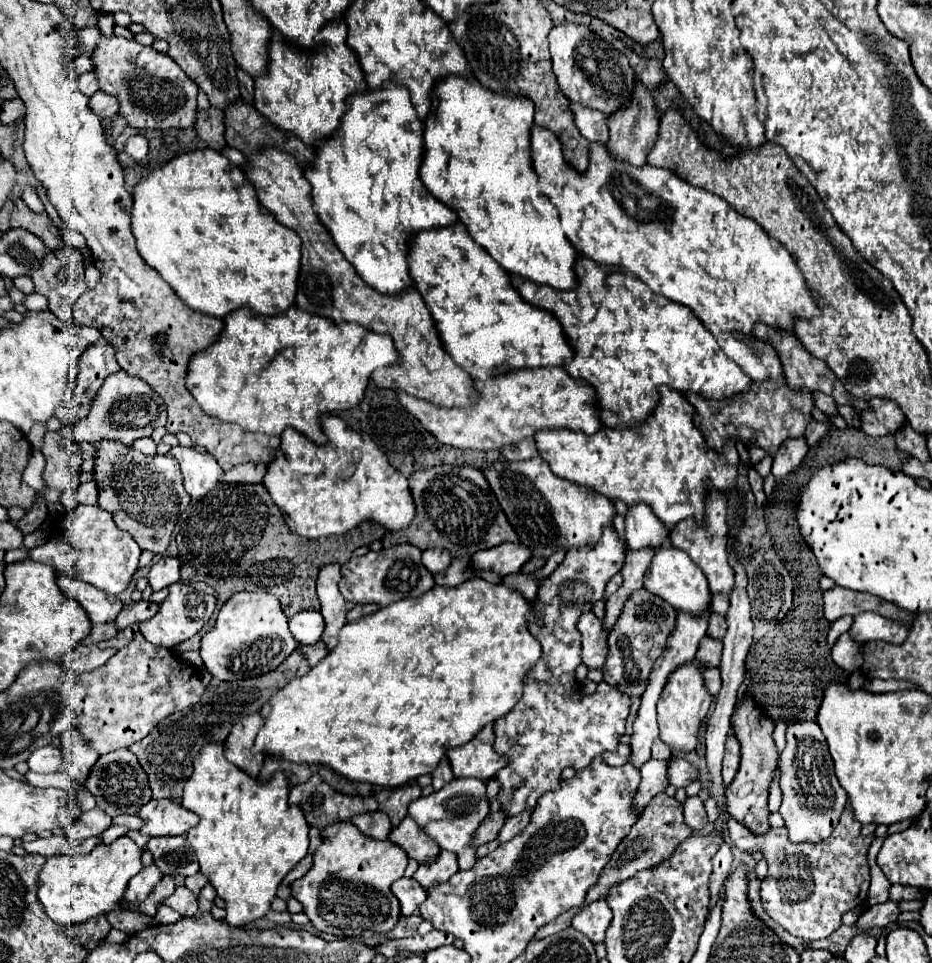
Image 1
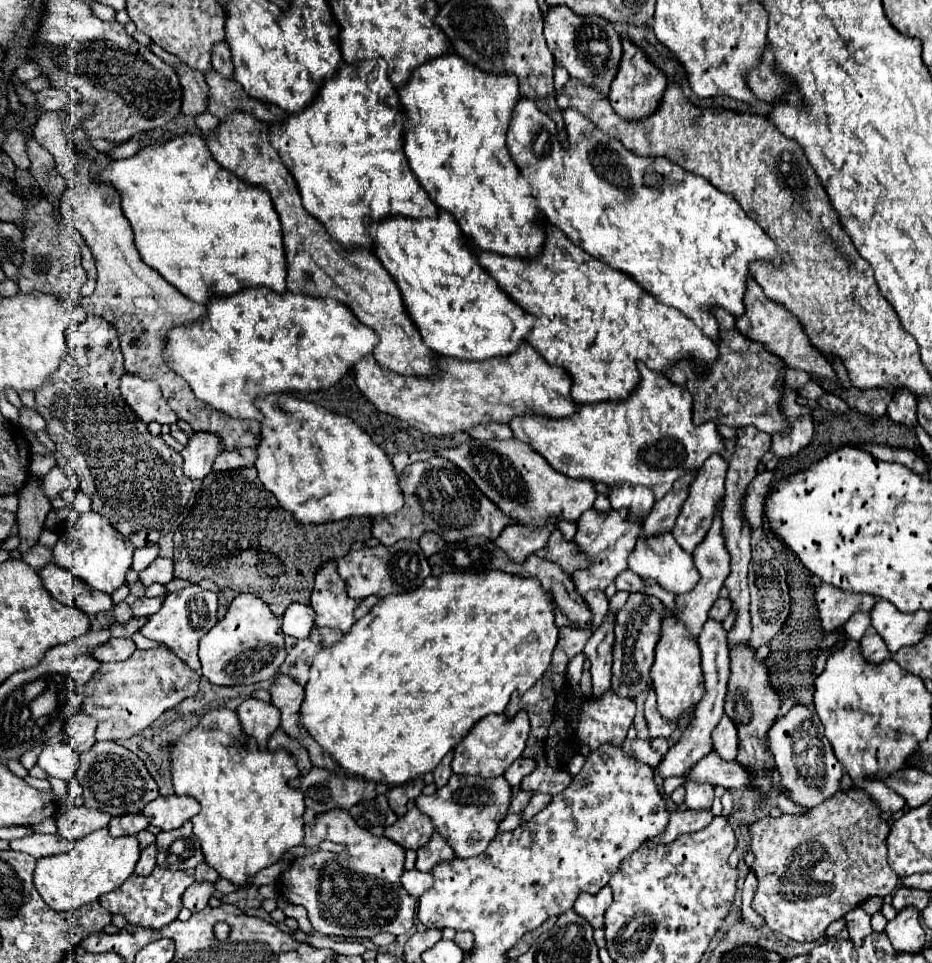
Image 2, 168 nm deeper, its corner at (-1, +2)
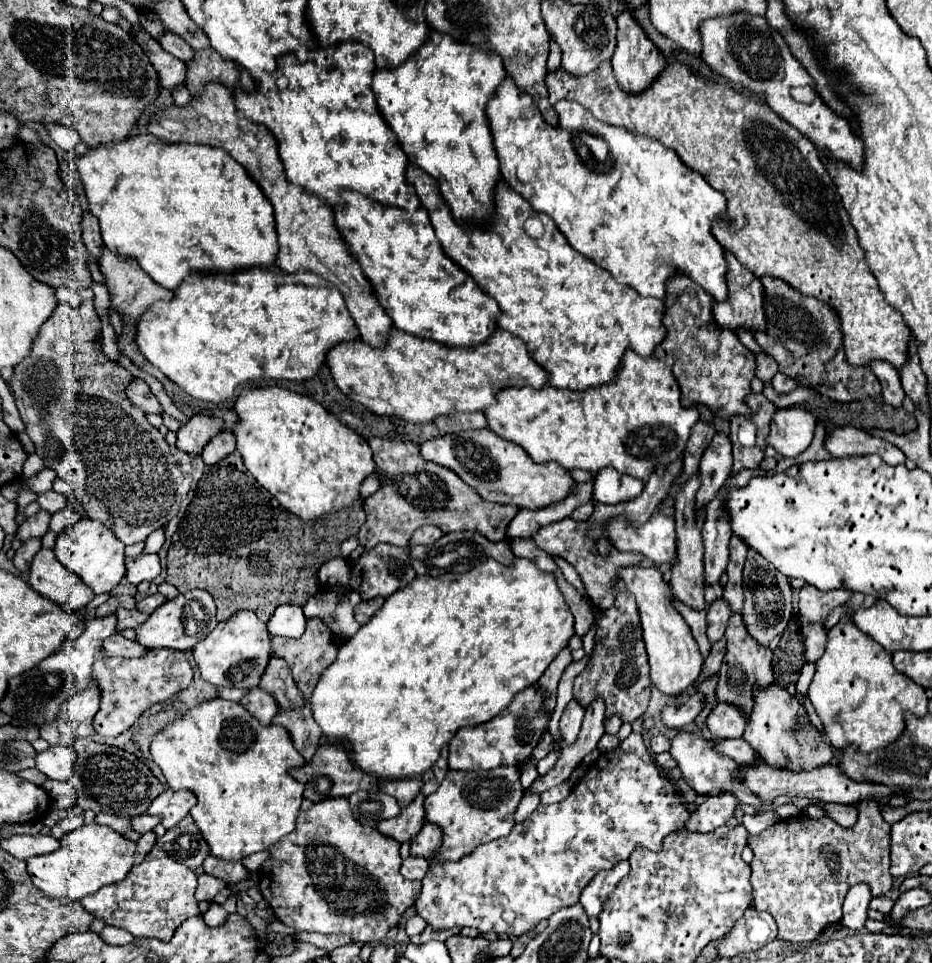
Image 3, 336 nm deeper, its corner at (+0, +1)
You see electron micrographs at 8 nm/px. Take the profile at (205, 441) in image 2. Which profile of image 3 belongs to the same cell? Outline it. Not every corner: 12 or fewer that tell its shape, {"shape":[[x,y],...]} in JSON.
{"shape":[[195,414],[179,428],[177,448],[201,456],[223,430],[221,420]]}

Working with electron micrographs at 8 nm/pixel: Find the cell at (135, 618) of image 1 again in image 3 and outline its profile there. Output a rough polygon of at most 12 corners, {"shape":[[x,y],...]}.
{"shape":[[149,594],[137,602],[137,610],[153,614],[167,598]]}

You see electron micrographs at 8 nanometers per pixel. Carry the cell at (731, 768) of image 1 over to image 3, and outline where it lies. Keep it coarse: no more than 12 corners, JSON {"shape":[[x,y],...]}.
{"shape":[[717,704],[707,716],[715,738],[741,738],[745,720],[737,708]]}

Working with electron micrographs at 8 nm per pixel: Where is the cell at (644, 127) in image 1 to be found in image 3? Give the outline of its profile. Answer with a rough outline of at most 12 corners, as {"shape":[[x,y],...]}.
{"shape":[[617,16],[611,58],[623,92],[641,94],[667,62],[633,16]]}

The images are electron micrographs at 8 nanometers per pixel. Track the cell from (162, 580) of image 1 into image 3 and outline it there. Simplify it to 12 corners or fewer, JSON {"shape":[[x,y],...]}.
{"shape":[[157,554],[125,560],[127,580],[153,582],[161,574]]}

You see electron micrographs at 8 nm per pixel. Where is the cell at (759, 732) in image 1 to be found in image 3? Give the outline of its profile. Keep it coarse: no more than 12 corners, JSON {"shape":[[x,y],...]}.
{"shape":[[733,614],[717,700],[753,712],[755,688],[773,684],[771,652]]}

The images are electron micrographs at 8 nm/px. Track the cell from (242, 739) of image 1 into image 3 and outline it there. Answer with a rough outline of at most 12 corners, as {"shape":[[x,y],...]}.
{"shape":[[253,688],[239,704],[263,726],[279,712],[261,688]]}

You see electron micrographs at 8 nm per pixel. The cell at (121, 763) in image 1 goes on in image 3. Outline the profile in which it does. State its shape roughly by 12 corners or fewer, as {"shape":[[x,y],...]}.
{"shape":[[75,740],[83,810],[133,818],[163,792],[121,748]]}

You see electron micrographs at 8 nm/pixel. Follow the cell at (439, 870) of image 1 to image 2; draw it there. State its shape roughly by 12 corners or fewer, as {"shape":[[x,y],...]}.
{"shape":[[438,831],[418,849],[416,869],[428,873],[436,863],[454,859]]}

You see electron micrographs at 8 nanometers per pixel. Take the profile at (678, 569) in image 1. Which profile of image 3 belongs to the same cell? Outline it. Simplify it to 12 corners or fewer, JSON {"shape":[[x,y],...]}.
{"shape":[[613,520],[611,538],[621,552],[657,564],[677,564],[675,520],[651,520],[631,532]]}

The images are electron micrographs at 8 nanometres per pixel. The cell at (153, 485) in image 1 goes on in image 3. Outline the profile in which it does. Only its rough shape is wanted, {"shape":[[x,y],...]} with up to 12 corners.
{"shape":[[91,300],[9,388],[45,466],[123,544],[177,516],[191,458],[127,400]]}

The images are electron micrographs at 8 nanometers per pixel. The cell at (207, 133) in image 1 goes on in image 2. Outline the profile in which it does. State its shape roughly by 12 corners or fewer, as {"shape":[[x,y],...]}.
{"shape":[[176,69],[182,85],[182,113],[206,111],[208,85],[200,71]]}

